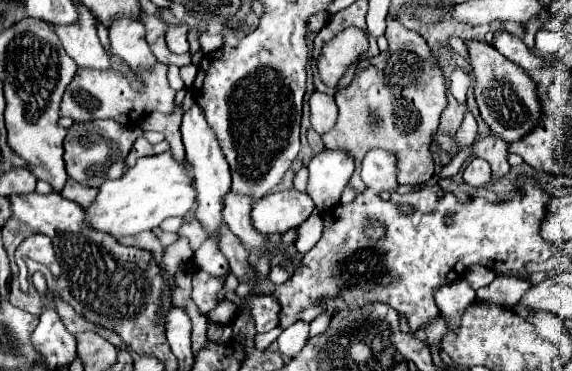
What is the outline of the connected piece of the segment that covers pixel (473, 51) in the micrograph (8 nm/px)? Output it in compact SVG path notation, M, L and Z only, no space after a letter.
M466 41L466 47L468 47L468 63L476 77L474 95L482 119L496 137L506 139L508 143L522 139L526 133L532 131L532 127L540 119L540 101L536 95L536 83L530 79L530 75L522 71L522 67L508 61L492 45Z

